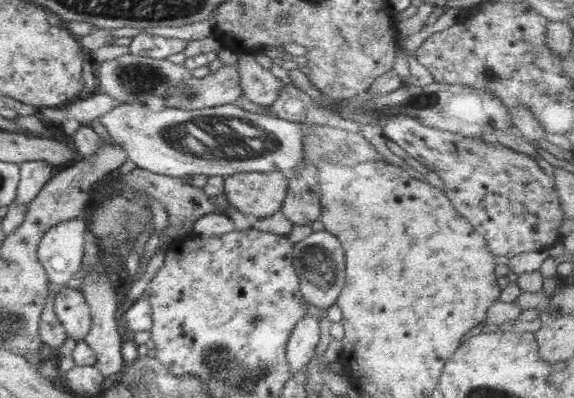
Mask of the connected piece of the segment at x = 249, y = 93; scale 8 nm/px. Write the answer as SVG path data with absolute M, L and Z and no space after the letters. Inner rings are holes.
M241 54L238 70L240 88L249 101L260 106L271 106L279 97L285 83L263 68L253 55Z

